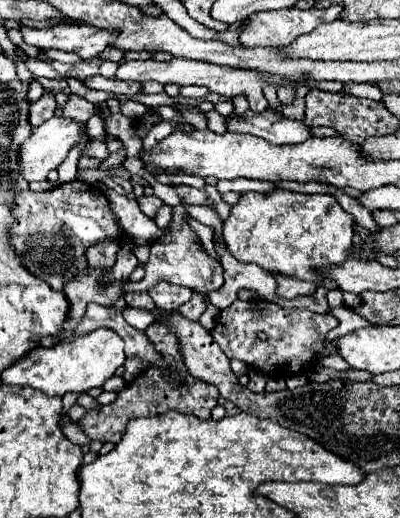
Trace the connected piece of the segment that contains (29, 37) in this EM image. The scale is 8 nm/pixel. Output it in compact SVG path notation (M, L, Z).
M18 25L24 41L28 45L40 47L40 49L60 49L60 51L72 51L80 55L82 59L92 59L96 53L104 51L116 35L110 31L100 31L94 25L54 25L44 29L32 29L26 25Z

